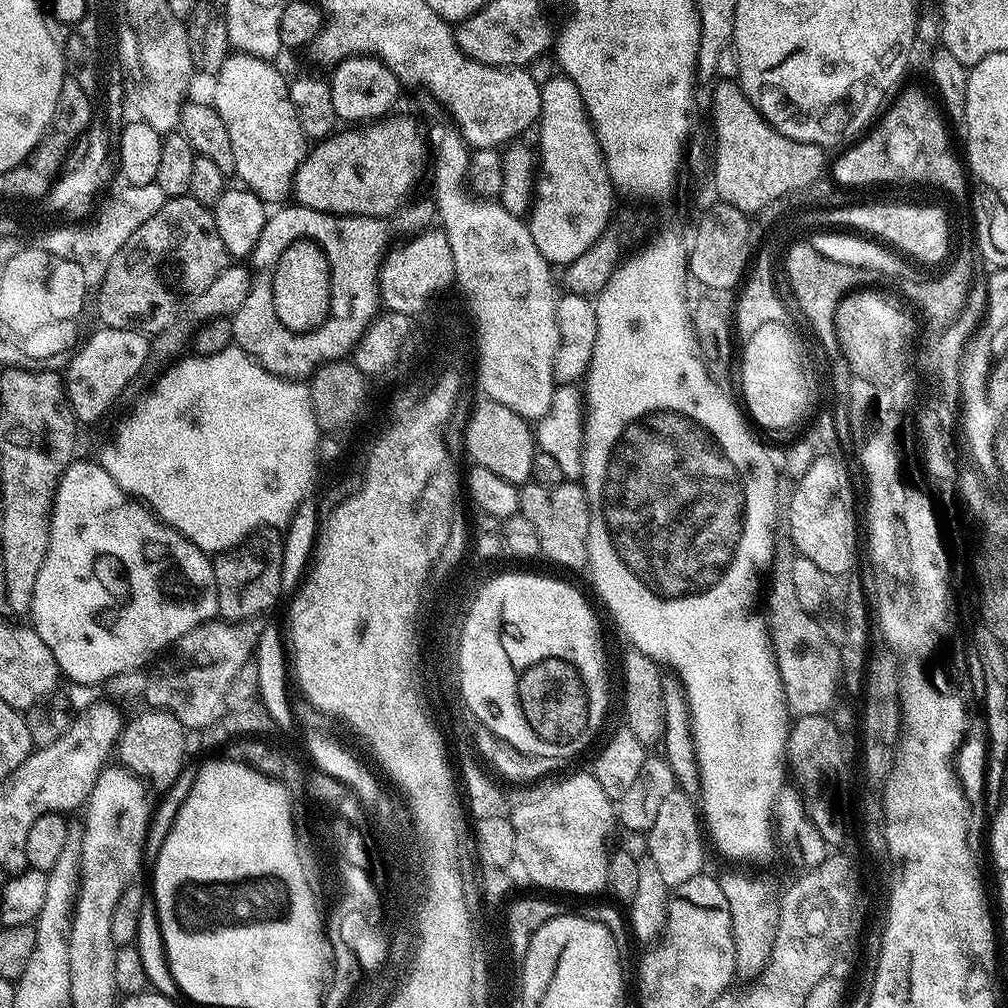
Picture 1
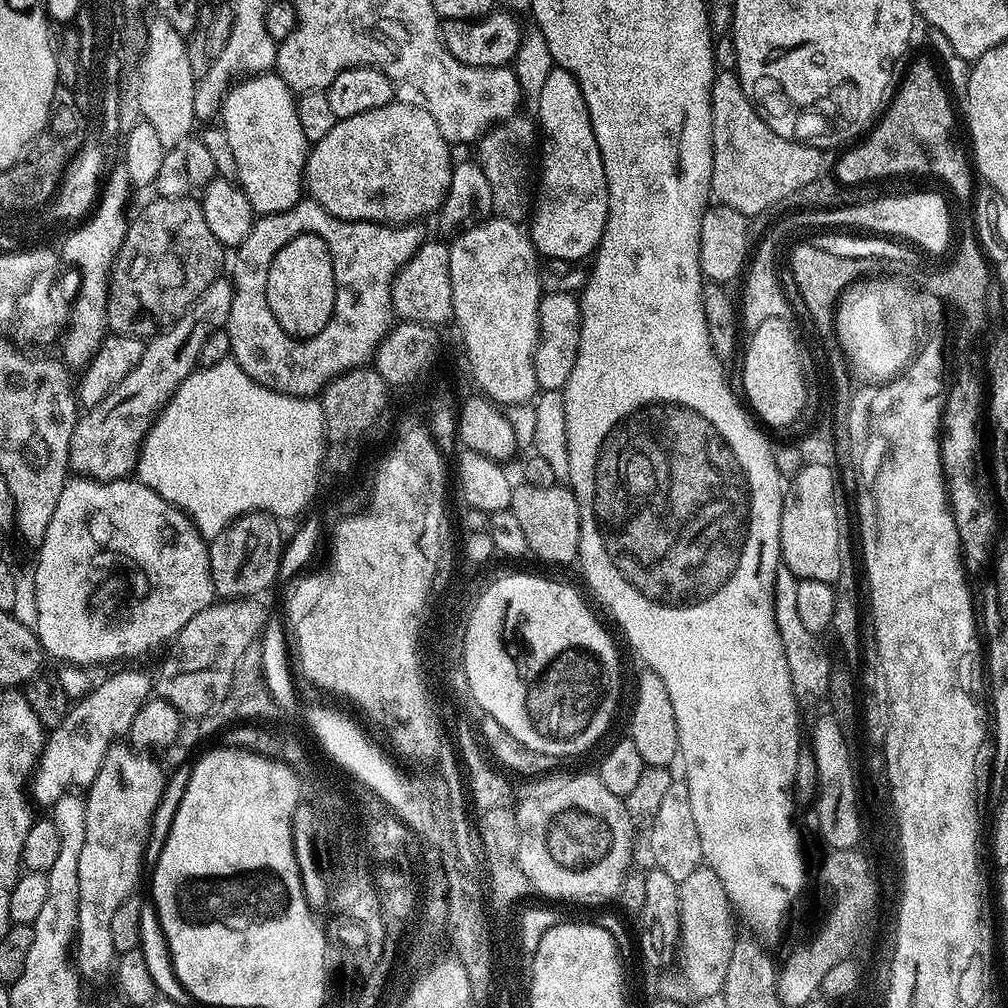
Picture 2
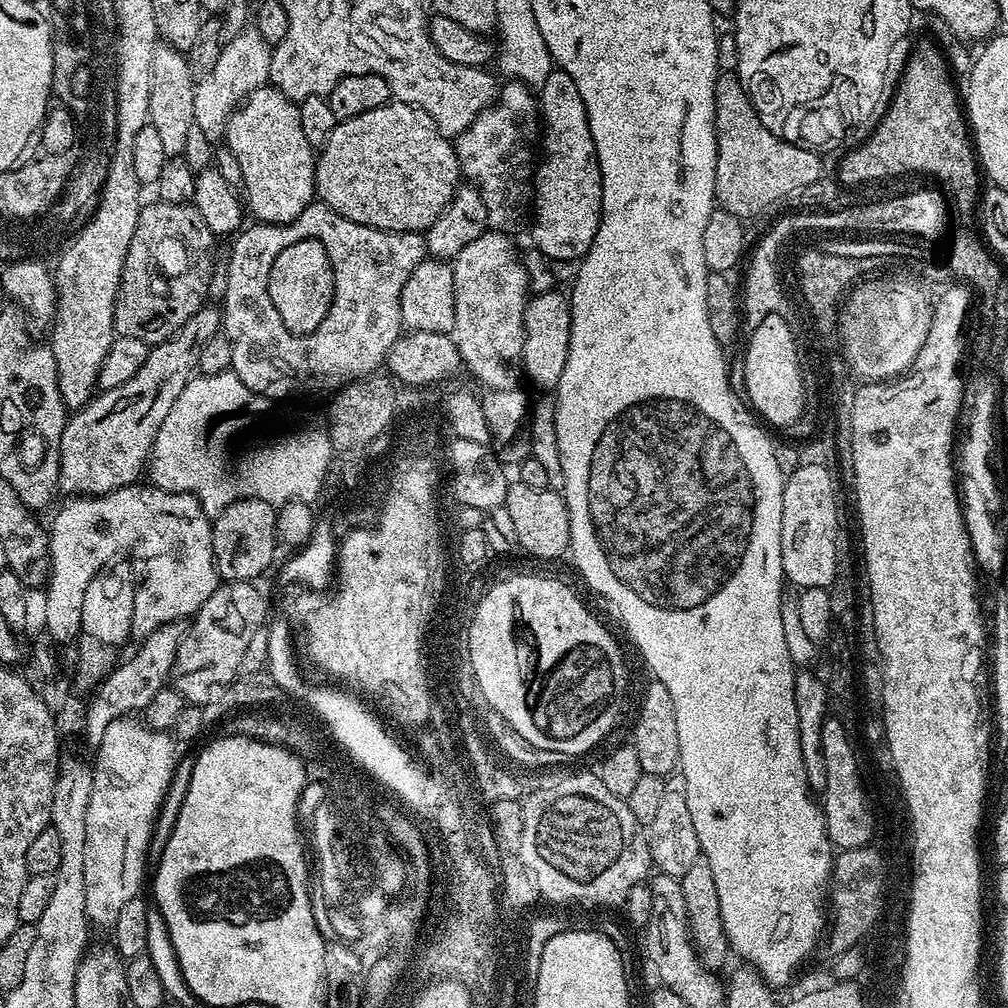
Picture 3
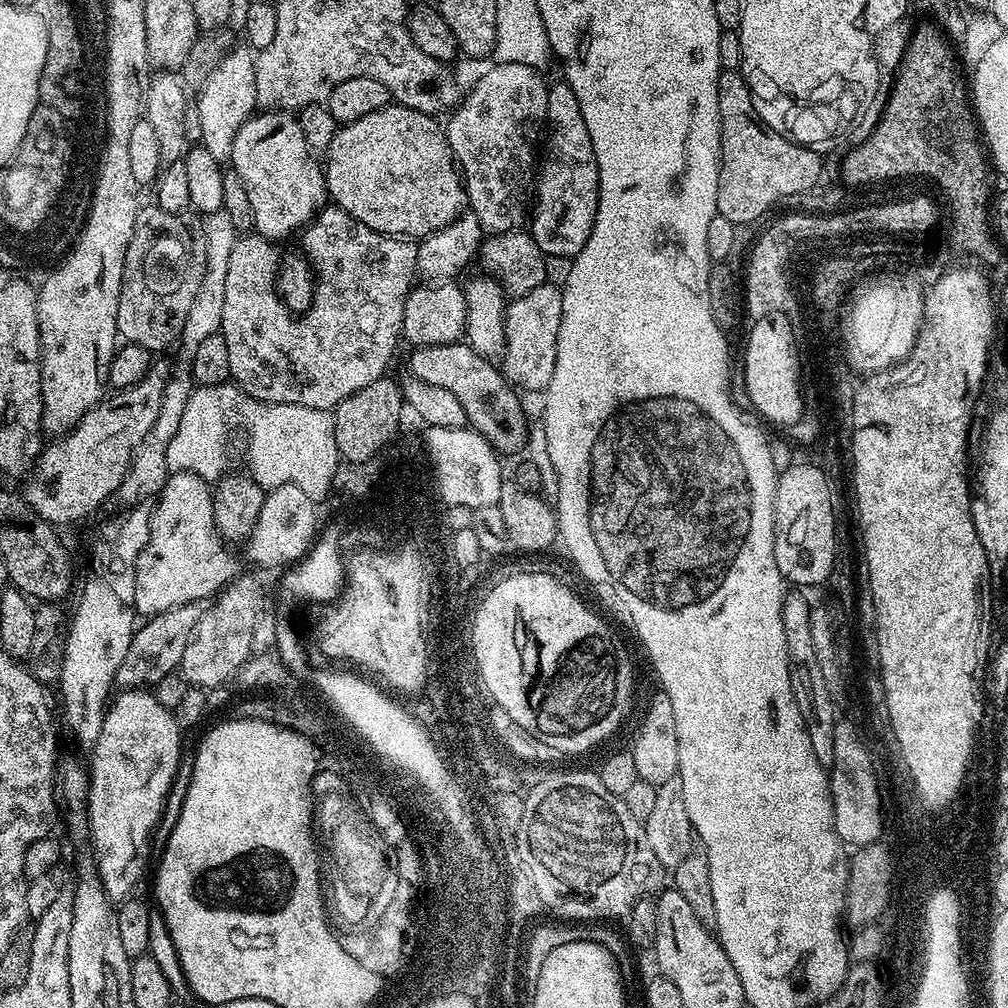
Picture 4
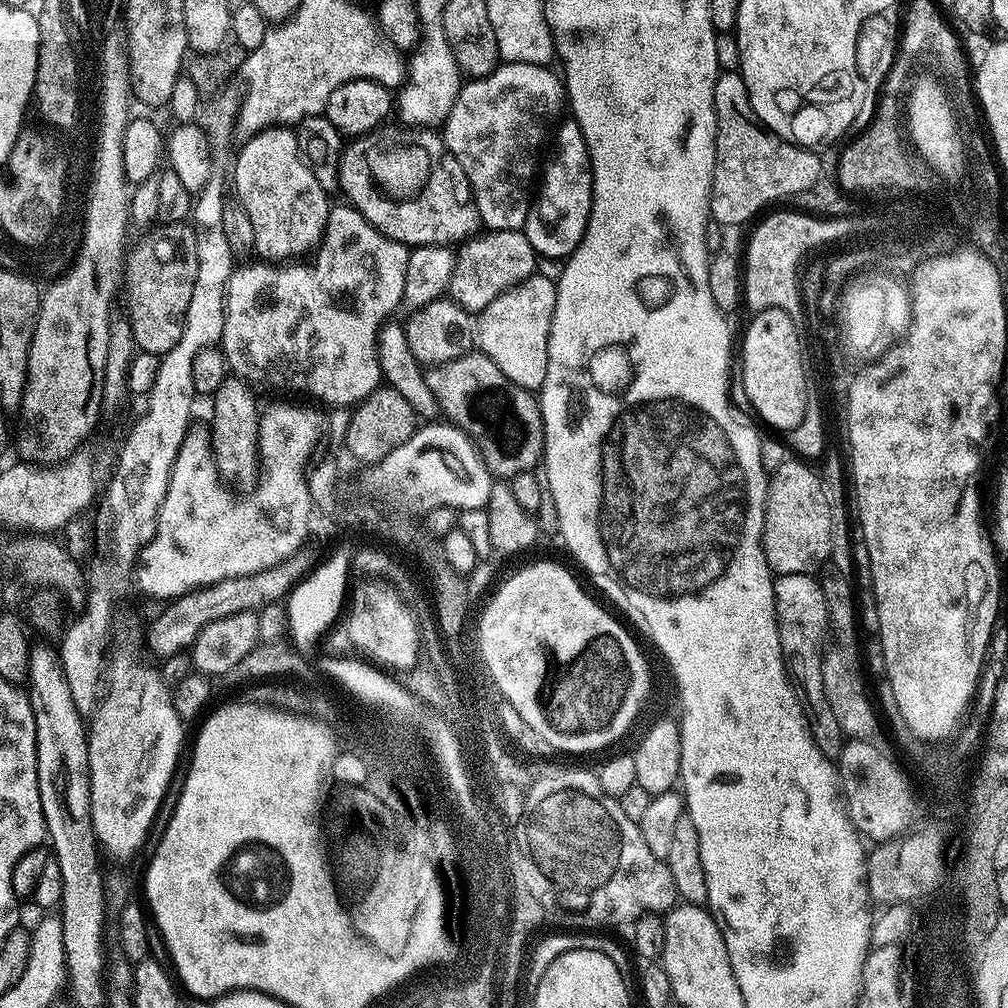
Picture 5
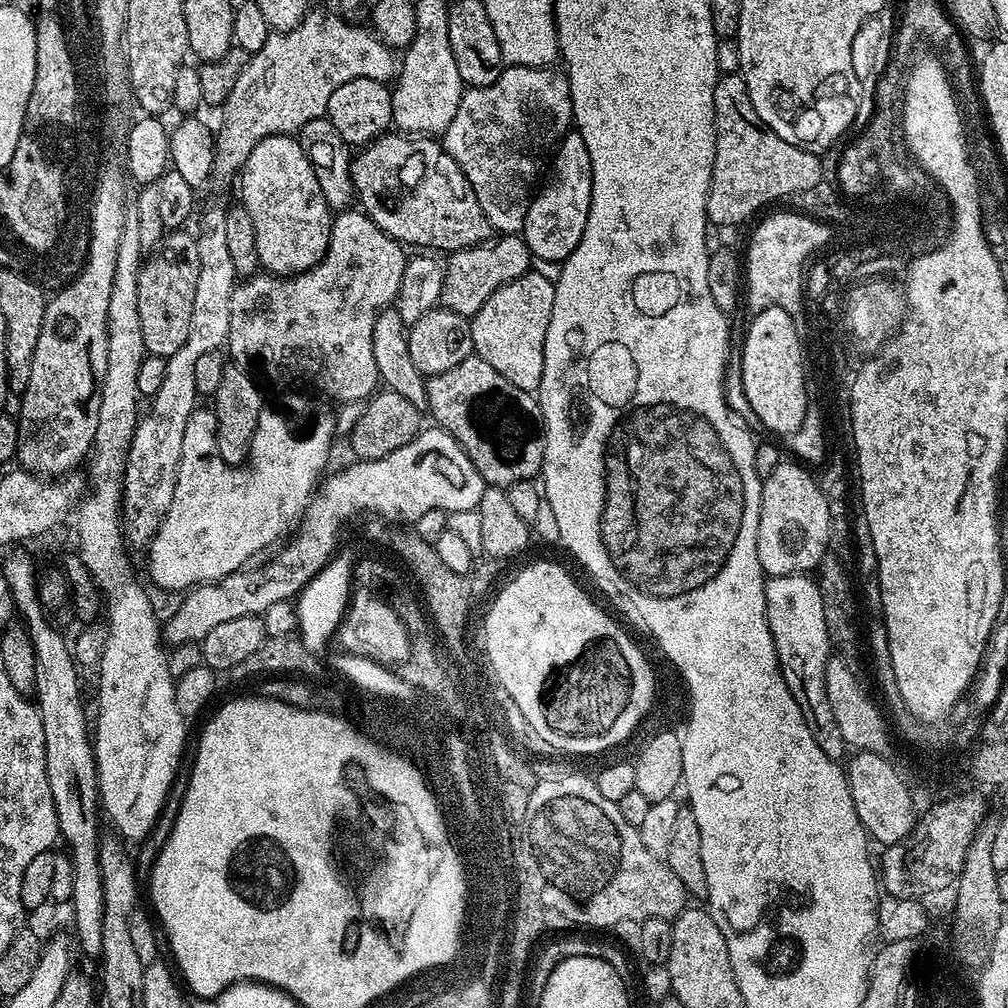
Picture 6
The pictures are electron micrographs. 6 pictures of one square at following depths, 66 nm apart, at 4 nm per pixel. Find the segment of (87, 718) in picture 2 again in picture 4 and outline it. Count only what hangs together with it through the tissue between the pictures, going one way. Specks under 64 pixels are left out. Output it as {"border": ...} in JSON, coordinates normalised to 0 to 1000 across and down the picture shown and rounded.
{"border":[[[193,595],[146,612],[142,616],[143,620],[140,618],[134,624],[125,653],[115,667],[114,678],[123,685],[139,685],[161,677],[165,669],[176,666],[181,657],[181,649],[185,645],[185,637],[188,637],[188,629],[192,621],[196,621],[203,602],[203,596]]]}

